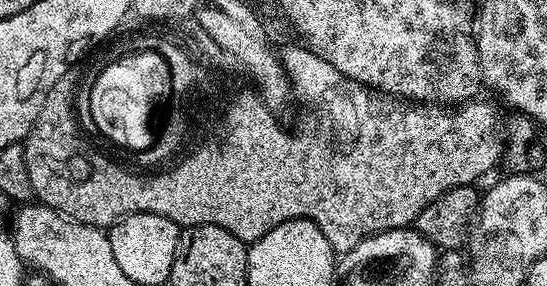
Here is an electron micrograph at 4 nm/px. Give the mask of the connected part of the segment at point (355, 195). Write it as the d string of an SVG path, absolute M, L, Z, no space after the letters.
M303 43L288 44L278 52L280 64L284 71L288 74L291 91L300 100L305 100L308 104L320 104L320 117L314 122L314 130L308 136L299 136L298 138L289 139L280 128L279 123L272 121L273 113L269 110L263 101L257 96L252 98L243 98L239 103L232 108L232 113L229 117L229 144L224 144L222 150L210 149L200 152L192 160L188 160L183 167L177 172L172 172L171 176L163 176L157 180L139 180L137 177L131 177L121 169L121 167L108 168L104 166L100 172L94 174L94 170L86 170L86 180L78 180L78 182L68 182L64 178L52 178L52 172L48 166L38 166L32 162L32 144L30 141L23 141L22 147L24 149L24 161L26 162L26 174L30 178L30 186L32 187L33 197L39 203L45 204L47 208L52 208L56 212L61 212L62 215L68 216L71 220L77 220L80 224L89 224L95 228L109 229L116 221L122 219L124 216L130 214L138 214L145 212L146 214L162 214L162 218L170 218L176 224L187 226L190 224L213 224L214 226L222 226L222 230L230 230L230 234L234 234L240 240L251 242L262 238L270 230L274 230L274 226L278 226L287 220L294 218L306 218L313 220L318 226L318 230L322 230L322 234L326 234L326 238L330 242L332 251L337 254L349 252L354 246L358 246L358 242L362 242L367 236L372 236L375 232L388 232L392 228L407 228L415 225L418 214L422 214L422 210L426 206L430 206L430 202L434 202L434 198L441 196L446 190L457 188L463 184L475 185L476 179L479 176L484 176L491 170L495 164L499 165L502 160L502 132L496 129L496 108L488 100L480 100L481 98L473 98L459 106L444 107L433 106L431 104L418 104L385 96L373 89L368 88L365 84L359 84L357 80L346 78L338 70L334 70L334 66L330 66L330 62L326 62L318 53L312 51L311 48L305 46Z

